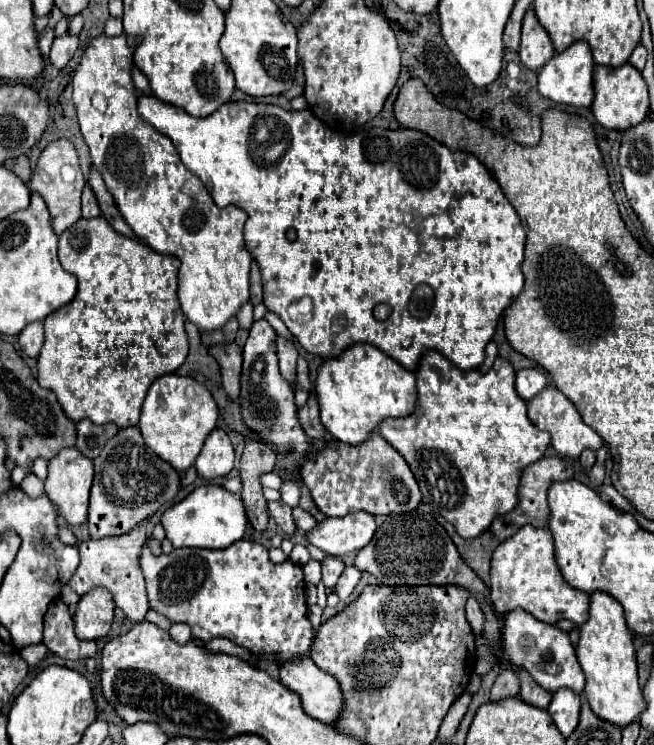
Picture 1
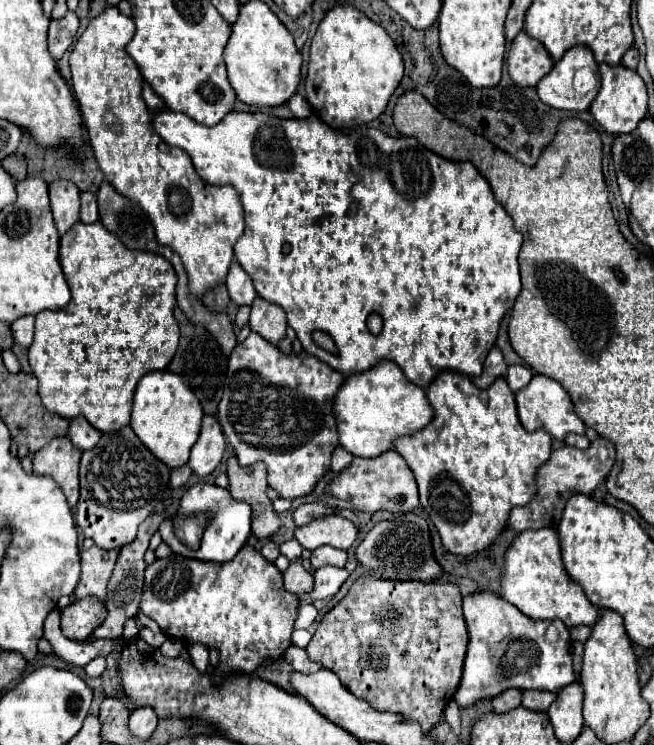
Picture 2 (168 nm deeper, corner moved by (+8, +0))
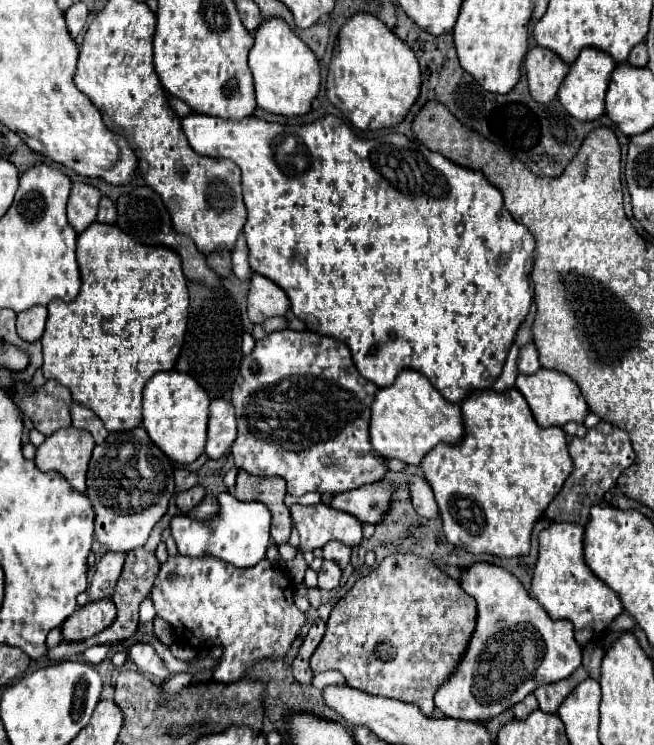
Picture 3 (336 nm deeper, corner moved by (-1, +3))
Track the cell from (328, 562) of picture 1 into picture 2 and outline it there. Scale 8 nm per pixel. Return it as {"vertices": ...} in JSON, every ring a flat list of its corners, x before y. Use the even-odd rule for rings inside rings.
{"vertices":[[319,546,317,550,311,552,311,566,313,568,321,568,321,566,337,566,343,568,347,562,347,552,345,550,337,550,333,546]]}

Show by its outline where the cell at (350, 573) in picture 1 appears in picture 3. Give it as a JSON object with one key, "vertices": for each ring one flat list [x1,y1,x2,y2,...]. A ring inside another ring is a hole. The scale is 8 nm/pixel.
{"vertices":[[324,561,322,569,318,571,318,587,320,589,336,589,338,583,340,583,340,577,342,577,342,571,336,563,332,561]]}

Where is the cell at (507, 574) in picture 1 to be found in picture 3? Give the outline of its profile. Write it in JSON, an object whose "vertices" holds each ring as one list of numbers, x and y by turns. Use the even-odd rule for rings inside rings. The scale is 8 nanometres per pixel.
{"vertices":[[552,523,538,535,538,559,532,569,530,595,546,609,552,619,568,619,574,625,576,641,586,645,606,631,610,621,622,613,618,595,606,587,584,563,582,553,584,527,574,523]]}

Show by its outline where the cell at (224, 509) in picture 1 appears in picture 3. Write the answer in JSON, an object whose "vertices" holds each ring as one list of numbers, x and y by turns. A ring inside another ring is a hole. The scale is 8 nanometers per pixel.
{"vertices":[[228,491,218,495,220,501,220,525,196,523,186,515,174,515,170,519,170,531,178,545,180,555,188,557,218,557,236,567,252,567,264,559,270,543,270,511,260,501,238,501]]}

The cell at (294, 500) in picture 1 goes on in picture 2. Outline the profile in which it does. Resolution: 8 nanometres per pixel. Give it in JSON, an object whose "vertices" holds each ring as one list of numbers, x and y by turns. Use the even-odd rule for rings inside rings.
{"vertices":[[251,332,243,344,237,344,227,368,223,400,219,402,219,414,223,420,233,420,239,428,223,428,225,438,235,448,235,456,241,466,253,462,265,462,269,472,269,486,279,492,281,498,301,498,315,490,317,482,331,468,331,456,337,444,337,422,333,418,333,398,341,388,345,376,333,370,329,364,317,360,309,352,283,354,277,346]]}

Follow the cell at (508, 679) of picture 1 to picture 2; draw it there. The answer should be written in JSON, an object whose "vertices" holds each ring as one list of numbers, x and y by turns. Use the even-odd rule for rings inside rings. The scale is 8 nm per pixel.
{"vertices":[[515,688,505,690,503,694,495,696,491,702,493,702,495,712,497,712,497,714,503,714,503,712,509,712,509,710,513,710,513,708,521,706,521,692,519,692,519,690,515,690]]}

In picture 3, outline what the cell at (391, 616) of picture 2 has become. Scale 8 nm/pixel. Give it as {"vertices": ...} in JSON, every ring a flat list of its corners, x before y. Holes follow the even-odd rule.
{"vertices":[[398,553,386,557,372,573,358,579,354,587,336,603,326,621,324,639,310,659,310,667,314,673,338,669,350,687,370,695,414,703,424,715,430,717,436,709,434,695,458,669,462,655,466,653,472,639,474,627,476,603,468,593,464,593,456,579,440,571,424,557]]}

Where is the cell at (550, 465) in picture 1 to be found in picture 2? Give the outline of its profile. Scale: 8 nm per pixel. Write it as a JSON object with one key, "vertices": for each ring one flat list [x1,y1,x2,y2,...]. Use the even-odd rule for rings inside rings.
{"vertices":[[597,436,591,440,587,450,579,450,573,446,561,446,553,450,551,460,545,462,539,472,537,472,537,486,539,486,539,496,531,500,523,508,513,508,511,518,509,518,509,528,523,532,523,530,539,530,539,528,557,528,565,502,573,494,585,494,589,496,599,482,603,482,609,474,609,470,615,464,615,446,611,440]]}

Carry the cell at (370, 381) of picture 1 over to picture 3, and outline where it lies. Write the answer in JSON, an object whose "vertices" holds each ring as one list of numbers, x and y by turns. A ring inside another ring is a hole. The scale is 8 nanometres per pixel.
{"vertices":[[402,369,392,385,380,387,372,399,370,443,372,449,406,465,418,465,436,443,456,443,462,437,460,403,446,401,432,383,414,369]]}

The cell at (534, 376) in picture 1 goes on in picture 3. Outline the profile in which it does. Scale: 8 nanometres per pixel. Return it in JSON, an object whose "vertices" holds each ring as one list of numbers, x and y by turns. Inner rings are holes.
{"vertices":[[528,345,528,347,522,347,520,349,520,355,518,355,518,371,524,373,524,375,532,375,540,369,540,363,538,363,538,353,536,353,536,347,534,345]]}

